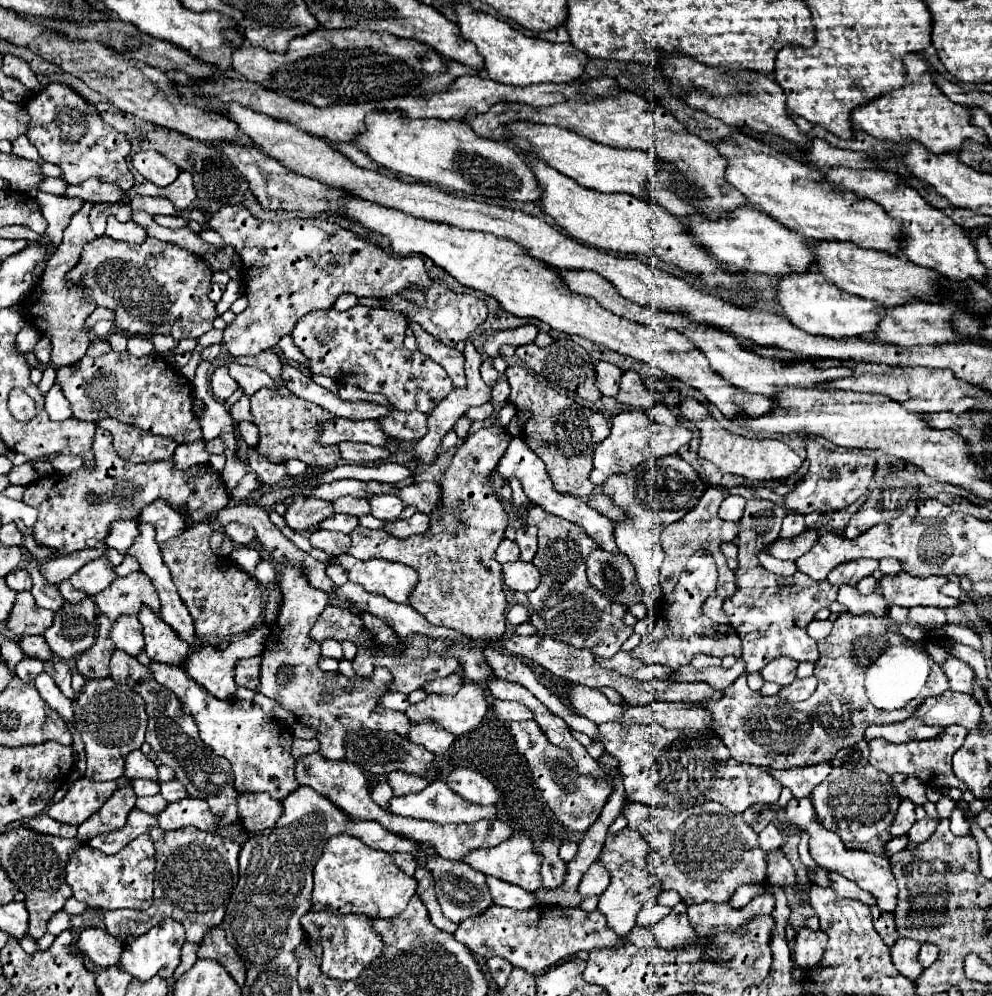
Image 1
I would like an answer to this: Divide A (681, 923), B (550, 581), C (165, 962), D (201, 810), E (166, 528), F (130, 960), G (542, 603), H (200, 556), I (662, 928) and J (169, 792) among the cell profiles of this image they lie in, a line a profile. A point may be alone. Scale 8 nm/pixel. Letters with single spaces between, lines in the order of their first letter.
A I
B G
C F
D
E
H
J

